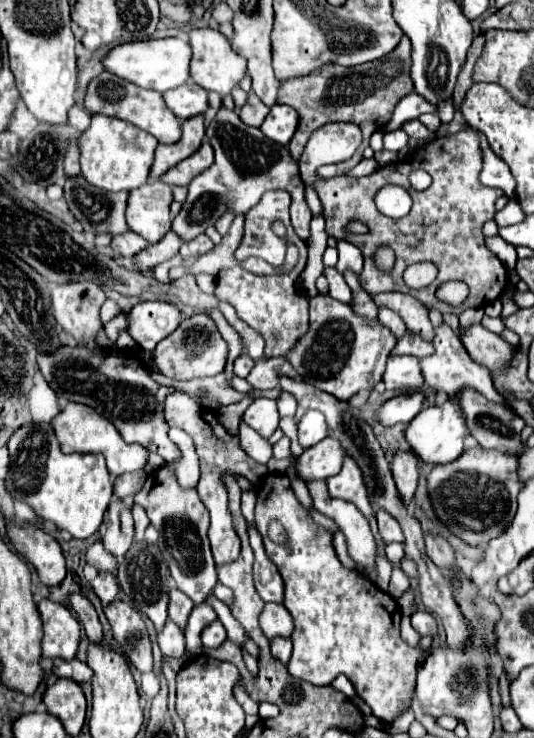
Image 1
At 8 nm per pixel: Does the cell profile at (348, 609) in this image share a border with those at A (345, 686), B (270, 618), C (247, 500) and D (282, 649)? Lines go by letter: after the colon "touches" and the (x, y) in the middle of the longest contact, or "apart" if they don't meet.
A: touches (348, 679)
B: touches (291, 618)
C: touches (255, 507)
D: touches (291, 649)

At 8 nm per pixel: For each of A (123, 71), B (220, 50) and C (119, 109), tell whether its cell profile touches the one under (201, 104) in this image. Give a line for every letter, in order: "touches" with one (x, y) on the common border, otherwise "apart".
A: touches (177, 86)
B: touches (199, 85)
C: touches (170, 108)

